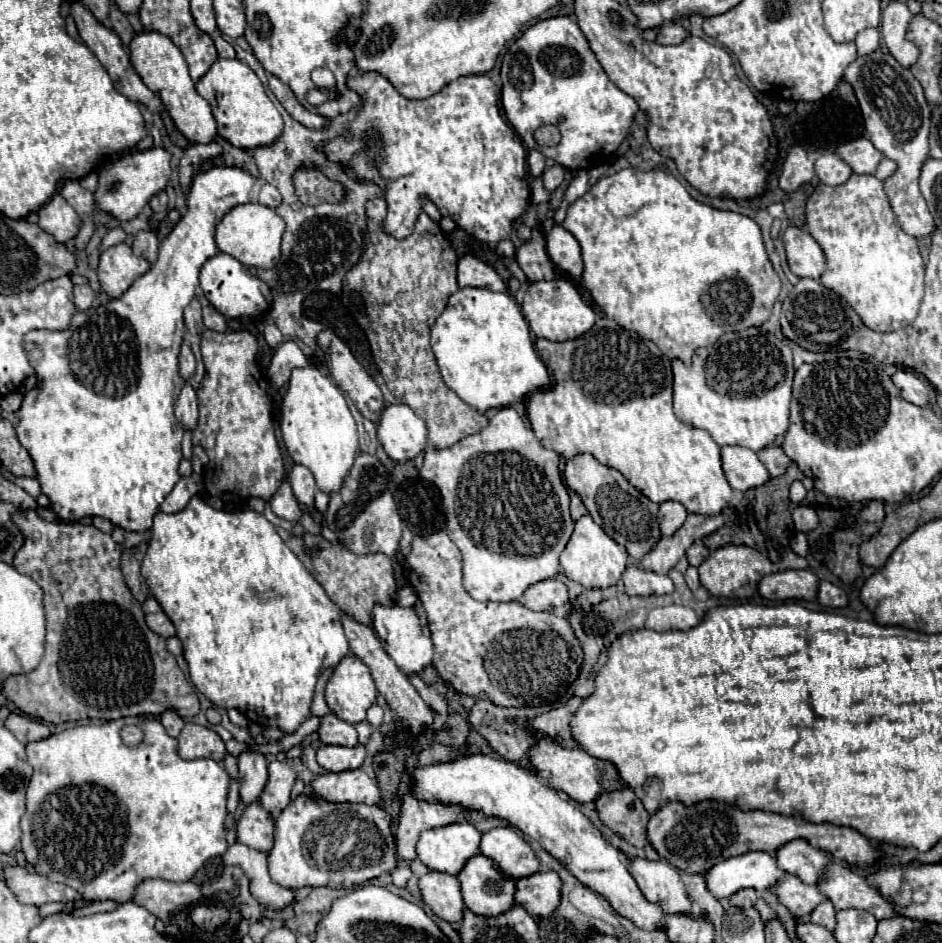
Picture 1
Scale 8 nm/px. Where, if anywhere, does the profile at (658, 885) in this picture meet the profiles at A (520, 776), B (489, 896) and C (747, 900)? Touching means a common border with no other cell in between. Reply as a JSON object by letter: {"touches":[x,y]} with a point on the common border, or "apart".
{"A":{"touches":[646,897]},"B":"apart","C":"apart"}

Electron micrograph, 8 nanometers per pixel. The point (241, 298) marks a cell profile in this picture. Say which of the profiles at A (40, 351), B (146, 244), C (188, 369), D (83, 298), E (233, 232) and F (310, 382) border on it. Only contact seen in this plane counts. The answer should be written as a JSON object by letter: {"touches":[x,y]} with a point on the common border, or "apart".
{"A":{"touches":[200,269]},"B":"apart","C":"apart","D":"apart","E":{"touches":[237,258]},"F":"apart"}

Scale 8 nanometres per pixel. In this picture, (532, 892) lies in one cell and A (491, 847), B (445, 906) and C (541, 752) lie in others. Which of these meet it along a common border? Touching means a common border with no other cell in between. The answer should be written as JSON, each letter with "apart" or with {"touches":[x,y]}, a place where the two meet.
{"A":{"touches":[528,875]},"B":"apart","C":"apart"}

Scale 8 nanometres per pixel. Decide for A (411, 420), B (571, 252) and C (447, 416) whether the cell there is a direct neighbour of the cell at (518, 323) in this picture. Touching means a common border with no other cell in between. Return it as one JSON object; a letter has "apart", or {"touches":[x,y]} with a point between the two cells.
{"A":"apart","B":"apart","C":{"touches":[437,363]}}

